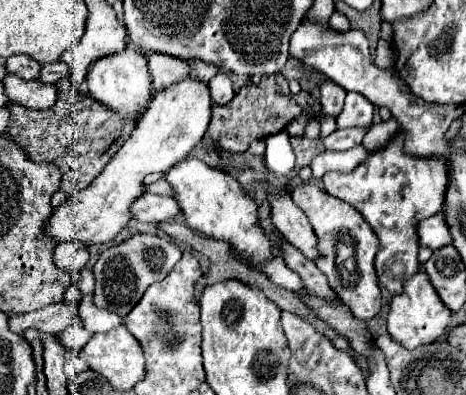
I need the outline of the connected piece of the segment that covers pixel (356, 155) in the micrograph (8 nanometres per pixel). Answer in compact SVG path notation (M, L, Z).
M361 145L353 147L349 151L323 151L311 159L313 177L321 179L327 171L343 171L343 173L351 171L361 161L365 161L367 155L369 155L369 151L363 149Z

